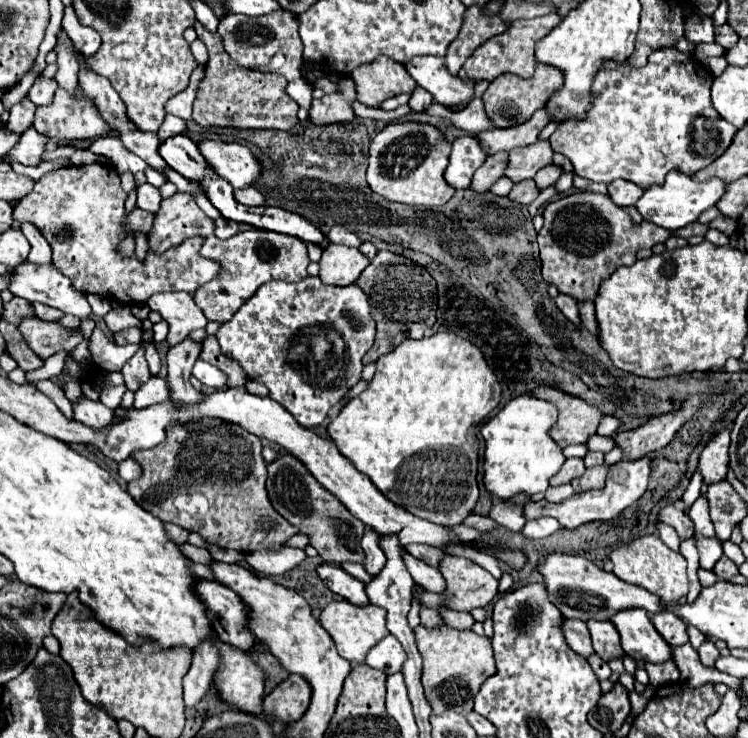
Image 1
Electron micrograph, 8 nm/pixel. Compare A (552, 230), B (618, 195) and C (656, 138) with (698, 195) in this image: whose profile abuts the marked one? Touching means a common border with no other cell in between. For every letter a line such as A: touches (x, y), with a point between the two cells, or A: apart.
A: touches (657, 225)
B: touches (639, 197)
C: touches (666, 175)

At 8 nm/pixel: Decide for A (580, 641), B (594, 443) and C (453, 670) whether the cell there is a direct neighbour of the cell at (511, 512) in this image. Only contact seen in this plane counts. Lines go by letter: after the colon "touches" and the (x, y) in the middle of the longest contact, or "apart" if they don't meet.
A: apart
B: apart
C: apart

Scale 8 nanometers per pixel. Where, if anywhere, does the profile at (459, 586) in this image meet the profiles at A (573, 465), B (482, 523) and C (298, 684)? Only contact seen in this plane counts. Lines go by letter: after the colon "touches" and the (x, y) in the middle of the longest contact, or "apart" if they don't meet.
A: apart
B: apart
C: apart

